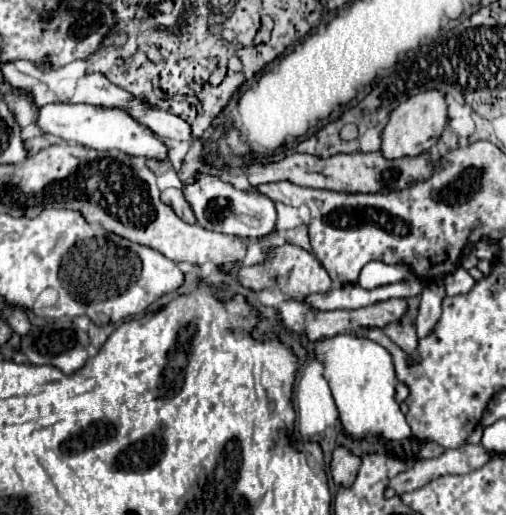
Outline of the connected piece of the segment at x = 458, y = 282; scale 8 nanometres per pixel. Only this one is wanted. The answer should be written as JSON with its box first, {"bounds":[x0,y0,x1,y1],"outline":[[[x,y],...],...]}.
{"bounds":[444,268,476,296],"outline":[[[458,268],[458,272],[450,274],[444,280],[444,284],[446,284],[446,294],[456,296],[456,294],[466,294],[476,284],[476,280],[464,268]]]}

